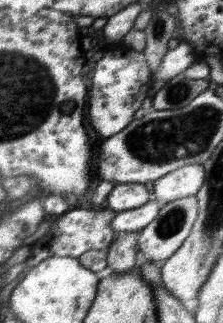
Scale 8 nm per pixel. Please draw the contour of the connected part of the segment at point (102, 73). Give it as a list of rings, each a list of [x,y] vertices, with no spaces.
[[[137,51],[105,53],[93,69],[93,85],[89,89],[89,119],[99,137],[111,137],[125,129],[134,120],[135,111],[141,107],[152,87],[152,76],[145,55]]]

